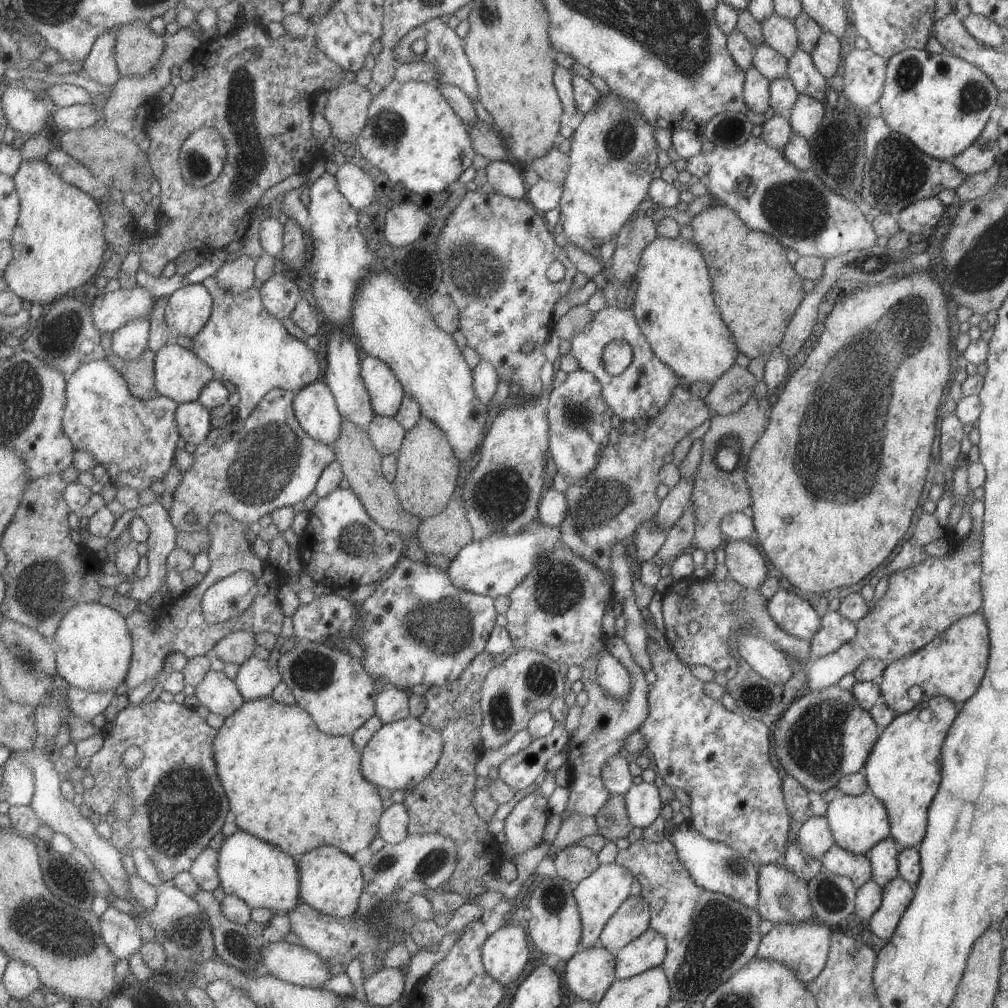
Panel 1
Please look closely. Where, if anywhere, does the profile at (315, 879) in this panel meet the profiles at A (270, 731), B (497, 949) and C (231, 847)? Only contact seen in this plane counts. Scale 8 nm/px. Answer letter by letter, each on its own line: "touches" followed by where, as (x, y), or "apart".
A: touches (326, 845)
B: apart
C: touches (301, 879)

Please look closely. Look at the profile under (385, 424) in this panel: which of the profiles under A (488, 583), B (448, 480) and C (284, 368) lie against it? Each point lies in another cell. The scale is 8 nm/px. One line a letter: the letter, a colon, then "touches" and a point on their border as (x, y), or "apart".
A: apart
B: touches (403, 442)
C: apart

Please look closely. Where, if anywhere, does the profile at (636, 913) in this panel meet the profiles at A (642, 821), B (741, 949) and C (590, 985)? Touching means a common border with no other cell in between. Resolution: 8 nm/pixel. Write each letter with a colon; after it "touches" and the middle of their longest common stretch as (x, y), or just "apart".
A: apart
B: touches (648, 907)
C: touches (605, 948)

